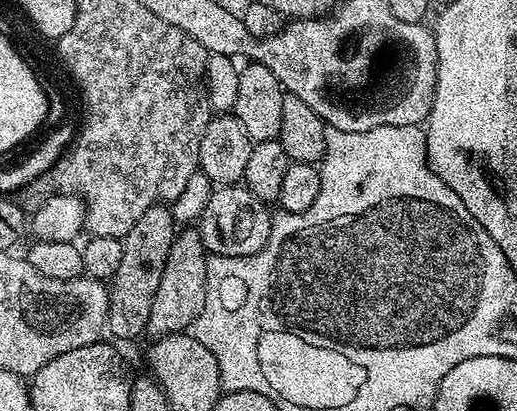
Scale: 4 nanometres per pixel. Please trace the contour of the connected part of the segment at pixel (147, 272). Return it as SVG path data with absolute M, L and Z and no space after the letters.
M166 203L148 207L148 211L132 223L132 231L122 238L124 255L120 258L120 268L108 283L110 302L106 316L108 333L122 341L130 341L146 333L148 315L152 315L152 299L156 299L156 287L160 287L160 275L164 275L164 263L168 263L168 251L176 232L170 209L171 206Z

